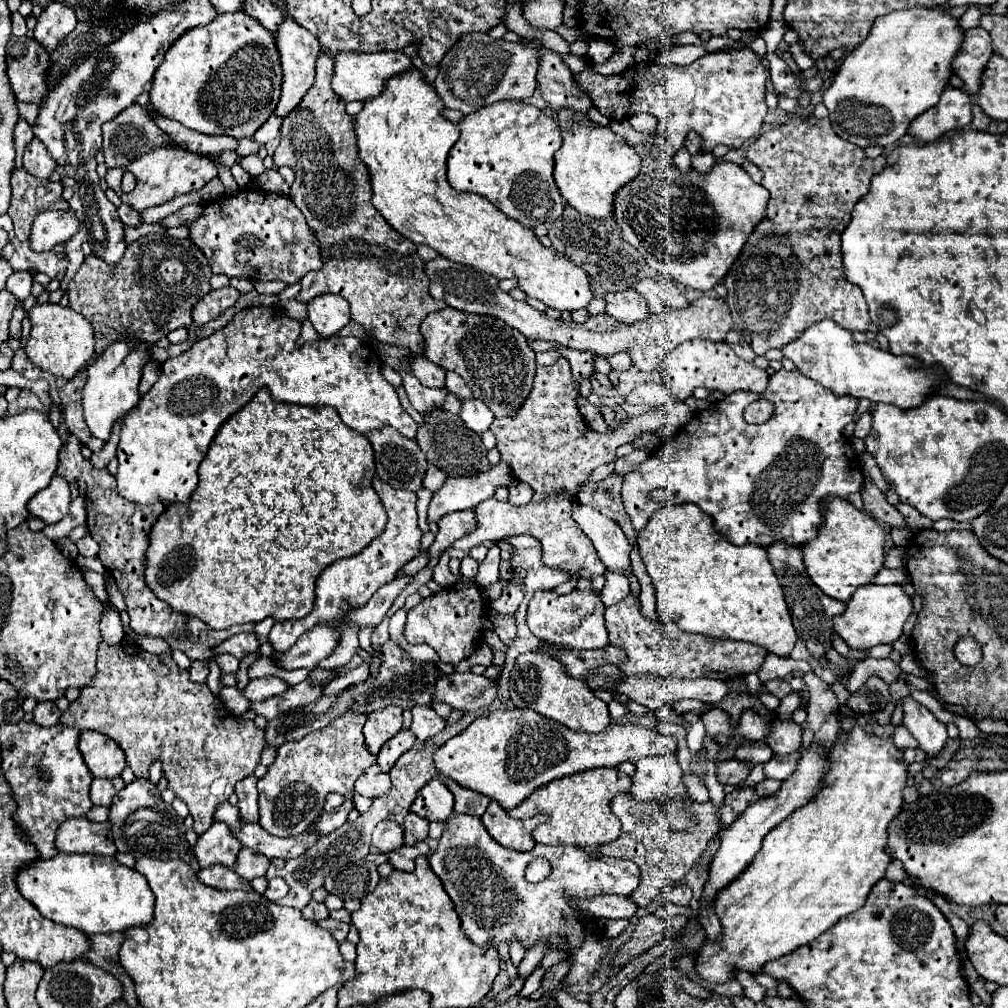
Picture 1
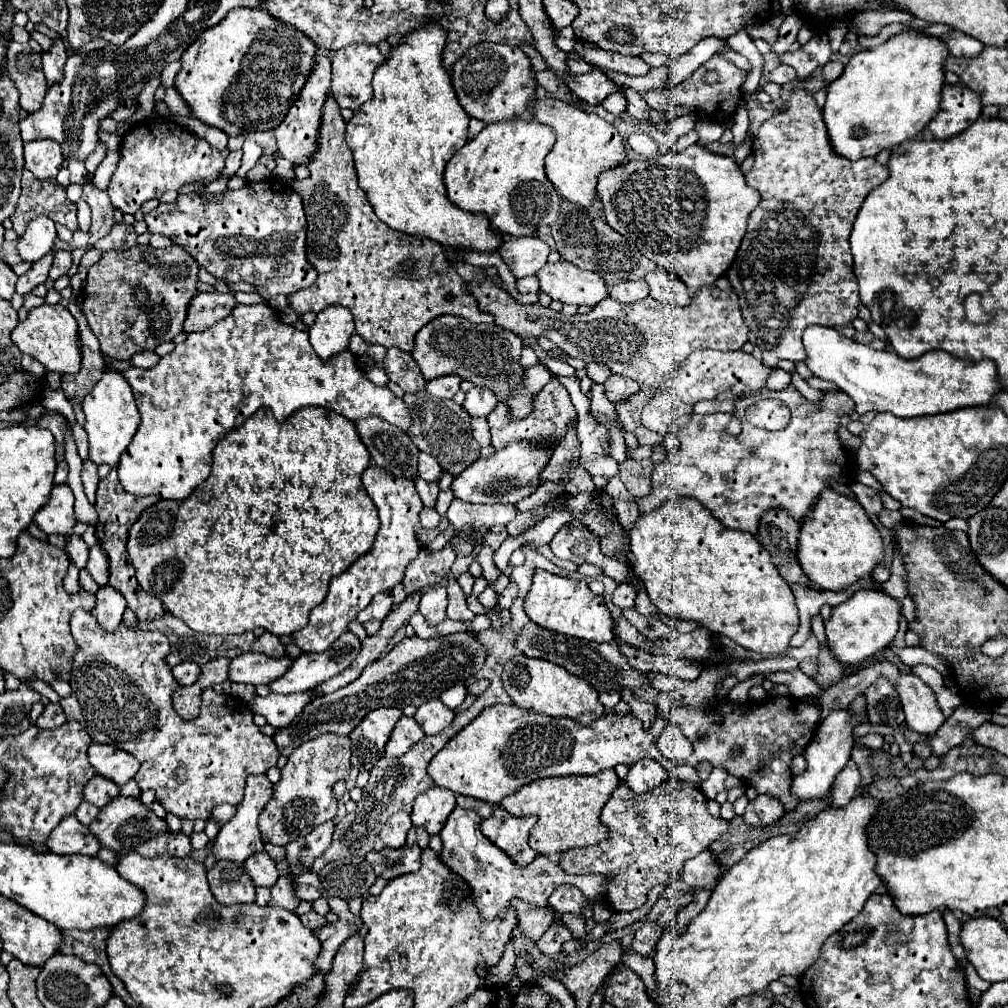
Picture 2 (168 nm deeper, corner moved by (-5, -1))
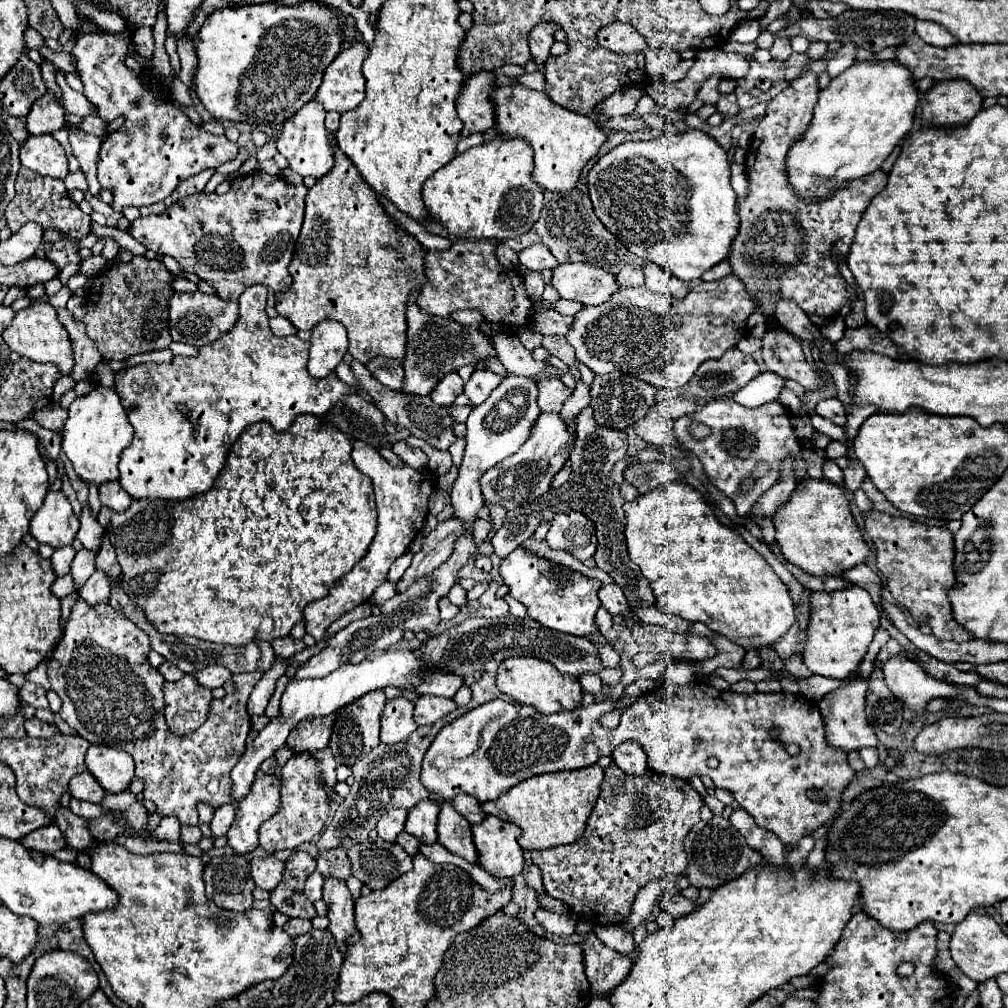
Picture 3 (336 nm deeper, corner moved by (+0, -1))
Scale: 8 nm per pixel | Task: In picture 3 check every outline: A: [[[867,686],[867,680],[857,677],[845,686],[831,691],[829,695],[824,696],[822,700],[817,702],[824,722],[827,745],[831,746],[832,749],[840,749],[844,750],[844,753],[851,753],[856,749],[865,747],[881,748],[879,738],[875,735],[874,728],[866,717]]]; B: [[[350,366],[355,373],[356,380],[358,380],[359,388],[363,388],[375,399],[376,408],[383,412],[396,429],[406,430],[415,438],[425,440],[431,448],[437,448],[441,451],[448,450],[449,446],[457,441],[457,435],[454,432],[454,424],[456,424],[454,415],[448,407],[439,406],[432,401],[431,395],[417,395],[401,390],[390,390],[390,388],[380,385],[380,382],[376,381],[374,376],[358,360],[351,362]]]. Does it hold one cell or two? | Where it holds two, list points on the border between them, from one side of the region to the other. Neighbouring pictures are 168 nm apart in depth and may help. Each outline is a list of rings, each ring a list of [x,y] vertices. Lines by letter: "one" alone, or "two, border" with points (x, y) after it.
A: one
B: one

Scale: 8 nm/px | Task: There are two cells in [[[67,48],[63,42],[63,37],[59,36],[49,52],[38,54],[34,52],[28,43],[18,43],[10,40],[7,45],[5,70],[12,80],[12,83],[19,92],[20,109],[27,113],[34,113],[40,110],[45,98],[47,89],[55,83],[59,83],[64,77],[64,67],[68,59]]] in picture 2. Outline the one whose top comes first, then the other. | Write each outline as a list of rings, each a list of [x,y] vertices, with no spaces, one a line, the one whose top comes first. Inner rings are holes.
[[[59,36],[55,41],[49,52],[42,55],[42,67],[47,87],[52,87],[55,83],[59,83],[64,77],[64,67],[68,59],[67,48],[63,42],[63,37]]]
[[[10,40],[7,45],[5,70],[19,92],[20,109],[27,113],[40,110],[47,92],[47,82],[42,67],[42,55],[34,52],[28,43],[18,43]]]

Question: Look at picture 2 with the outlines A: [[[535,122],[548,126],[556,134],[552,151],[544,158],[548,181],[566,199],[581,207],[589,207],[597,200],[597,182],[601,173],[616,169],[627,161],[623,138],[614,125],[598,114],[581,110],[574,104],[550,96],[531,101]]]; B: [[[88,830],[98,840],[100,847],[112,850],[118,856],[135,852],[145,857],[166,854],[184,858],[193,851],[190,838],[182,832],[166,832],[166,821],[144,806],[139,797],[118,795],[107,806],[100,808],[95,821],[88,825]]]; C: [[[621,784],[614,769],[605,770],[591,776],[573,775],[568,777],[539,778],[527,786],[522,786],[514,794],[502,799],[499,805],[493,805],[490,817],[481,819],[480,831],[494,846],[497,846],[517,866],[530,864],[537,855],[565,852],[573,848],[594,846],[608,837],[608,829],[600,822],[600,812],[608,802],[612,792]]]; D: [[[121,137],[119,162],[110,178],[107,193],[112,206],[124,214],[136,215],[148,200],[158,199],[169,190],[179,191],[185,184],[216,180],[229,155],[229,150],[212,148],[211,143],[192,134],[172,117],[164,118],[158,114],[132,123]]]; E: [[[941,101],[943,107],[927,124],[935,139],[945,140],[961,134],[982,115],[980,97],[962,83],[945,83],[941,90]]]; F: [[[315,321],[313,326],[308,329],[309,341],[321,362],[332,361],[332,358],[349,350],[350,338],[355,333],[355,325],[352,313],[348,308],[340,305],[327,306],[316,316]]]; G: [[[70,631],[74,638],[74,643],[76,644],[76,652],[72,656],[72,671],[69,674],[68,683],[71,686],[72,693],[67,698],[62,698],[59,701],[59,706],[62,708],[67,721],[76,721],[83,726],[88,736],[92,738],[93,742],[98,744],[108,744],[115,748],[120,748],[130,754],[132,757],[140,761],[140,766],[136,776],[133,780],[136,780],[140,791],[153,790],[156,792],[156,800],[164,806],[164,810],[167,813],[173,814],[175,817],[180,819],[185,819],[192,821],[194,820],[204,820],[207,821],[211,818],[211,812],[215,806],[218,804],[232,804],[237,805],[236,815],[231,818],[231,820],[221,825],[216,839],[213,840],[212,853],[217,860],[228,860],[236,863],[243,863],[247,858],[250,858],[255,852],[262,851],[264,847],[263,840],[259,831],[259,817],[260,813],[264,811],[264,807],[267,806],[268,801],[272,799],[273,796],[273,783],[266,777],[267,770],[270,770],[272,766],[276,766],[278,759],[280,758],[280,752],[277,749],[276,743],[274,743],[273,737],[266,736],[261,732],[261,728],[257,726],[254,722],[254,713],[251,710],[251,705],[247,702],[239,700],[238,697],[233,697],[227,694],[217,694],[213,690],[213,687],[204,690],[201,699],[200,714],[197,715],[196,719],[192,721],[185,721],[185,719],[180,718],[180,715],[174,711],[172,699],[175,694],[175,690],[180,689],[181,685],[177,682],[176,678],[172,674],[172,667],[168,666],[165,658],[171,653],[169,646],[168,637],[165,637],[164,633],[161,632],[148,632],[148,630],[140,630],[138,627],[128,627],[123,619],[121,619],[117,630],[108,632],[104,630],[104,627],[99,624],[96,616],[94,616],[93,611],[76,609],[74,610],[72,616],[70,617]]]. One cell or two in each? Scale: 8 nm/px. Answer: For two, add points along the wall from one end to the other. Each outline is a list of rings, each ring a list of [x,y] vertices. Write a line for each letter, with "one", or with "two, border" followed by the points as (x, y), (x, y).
A: one
B: one
C: two, border (499, 804), (511, 815), (532, 815), (536, 819), (530, 829), (528, 845), (537, 854)
D: one
E: one
F: one
G: two, border (265, 775), (249, 775), (245, 779), (243, 796), (236, 804)

